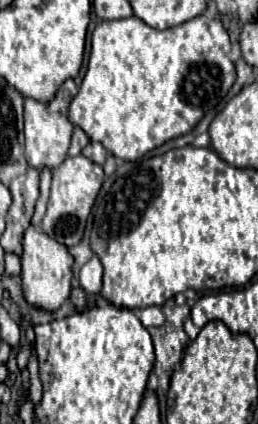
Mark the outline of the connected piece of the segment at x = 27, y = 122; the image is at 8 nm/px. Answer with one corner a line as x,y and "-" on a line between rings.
70,78
58,88
56,96
50,102
26,98
26,102
24,102
24,134
26,134
26,160
30,166
34,166
38,170
42,170
44,166
56,168
66,158
72,128
74,128
68,120
68,106
70,106
72,98
76,96
76,92
78,92
78,86

